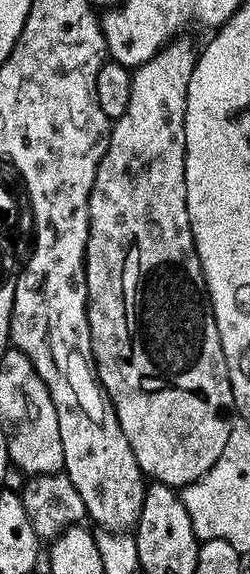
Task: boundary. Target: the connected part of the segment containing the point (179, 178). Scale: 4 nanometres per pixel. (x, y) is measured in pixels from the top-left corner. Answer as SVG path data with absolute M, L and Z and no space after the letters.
M174 38L159 49L147 62L132 69L130 101L126 112L112 121L105 145L105 153L97 167L93 189L89 195L89 237L85 247L85 277L87 278L87 298L89 299L89 329L93 347L93 367L97 369L97 379L109 397L119 426L127 434L127 442L139 462L142 473L150 481L158 480L173 490L180 490L207 474L227 443L231 427L231 405L233 391L229 381L227 362L223 358L223 346L219 342L219 330L213 317L213 307L209 305L209 291L205 289L205 275L197 257L197 247L193 241L193 231L187 214L187 184L185 182L185 95L191 82L193 67L197 61L198 49L189 40Z

